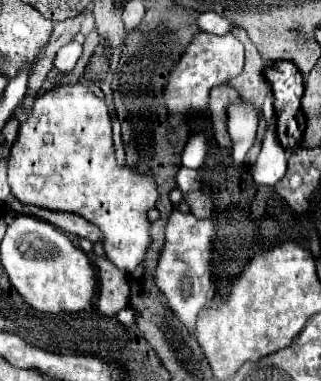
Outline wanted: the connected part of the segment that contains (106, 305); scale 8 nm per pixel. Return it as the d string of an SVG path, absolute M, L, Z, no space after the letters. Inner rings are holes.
M89 254L97 266L99 272L99 298L97 298L97 310L107 316L115 316L121 308L129 306L129 282L123 272L115 268L113 262L107 258L99 258L95 254Z

